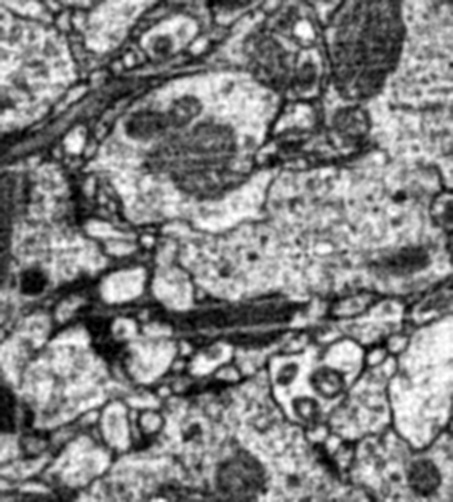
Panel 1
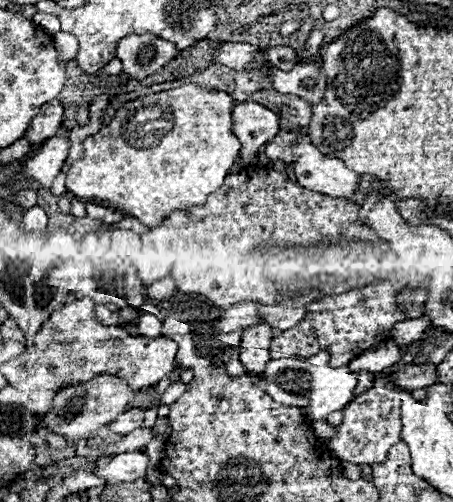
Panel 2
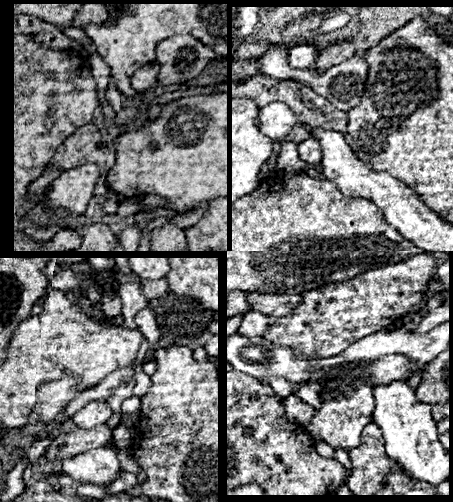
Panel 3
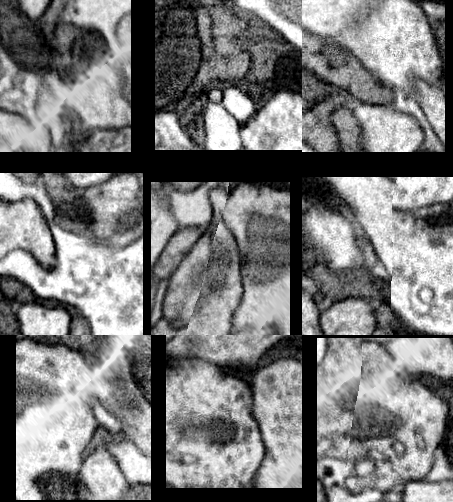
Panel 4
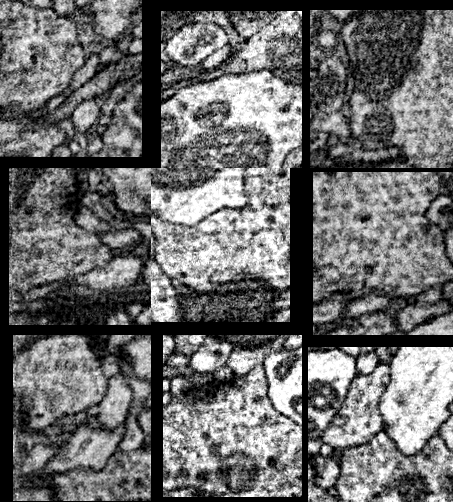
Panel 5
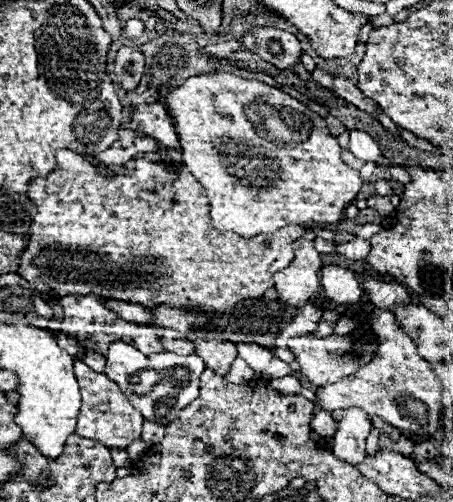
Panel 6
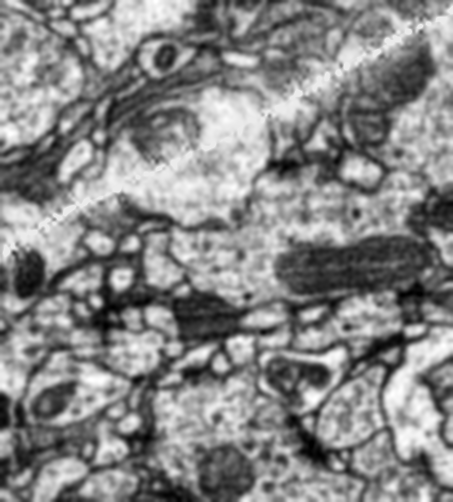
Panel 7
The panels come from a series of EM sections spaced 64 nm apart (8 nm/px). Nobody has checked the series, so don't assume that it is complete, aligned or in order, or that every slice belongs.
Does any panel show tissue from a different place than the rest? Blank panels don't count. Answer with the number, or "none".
4

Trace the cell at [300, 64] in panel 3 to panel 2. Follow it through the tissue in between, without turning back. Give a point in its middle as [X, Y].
[284, 58]

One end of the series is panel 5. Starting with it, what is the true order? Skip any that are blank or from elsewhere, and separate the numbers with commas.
5, 1, 6, 7, 2, 3

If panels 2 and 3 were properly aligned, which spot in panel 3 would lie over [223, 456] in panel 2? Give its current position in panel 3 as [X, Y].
[192, 447]

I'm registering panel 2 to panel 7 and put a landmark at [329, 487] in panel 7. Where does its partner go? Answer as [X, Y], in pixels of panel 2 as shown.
[346, 496]

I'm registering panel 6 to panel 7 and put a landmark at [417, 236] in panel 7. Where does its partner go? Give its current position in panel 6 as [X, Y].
[43, 240]

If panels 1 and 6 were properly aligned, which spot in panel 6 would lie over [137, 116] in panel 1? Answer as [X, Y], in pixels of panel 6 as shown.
[300, 115]

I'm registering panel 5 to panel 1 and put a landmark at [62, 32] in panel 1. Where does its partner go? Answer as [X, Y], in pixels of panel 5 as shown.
[67, 20]

